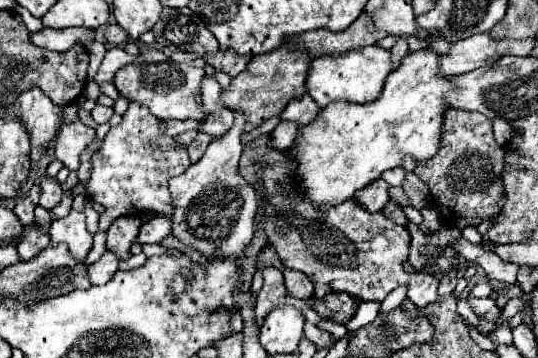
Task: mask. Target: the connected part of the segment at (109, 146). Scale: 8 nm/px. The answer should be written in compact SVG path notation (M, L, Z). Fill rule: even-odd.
M129 102L121 124L107 132L103 146L91 156L91 166L87 190L95 202L107 208L99 218L99 230L107 232L113 224L113 214L131 214L131 206L139 212L153 210L155 214L171 214L173 206L167 180L183 174L191 166L191 160L185 148L175 146L173 138L163 134L163 126L145 106Z

